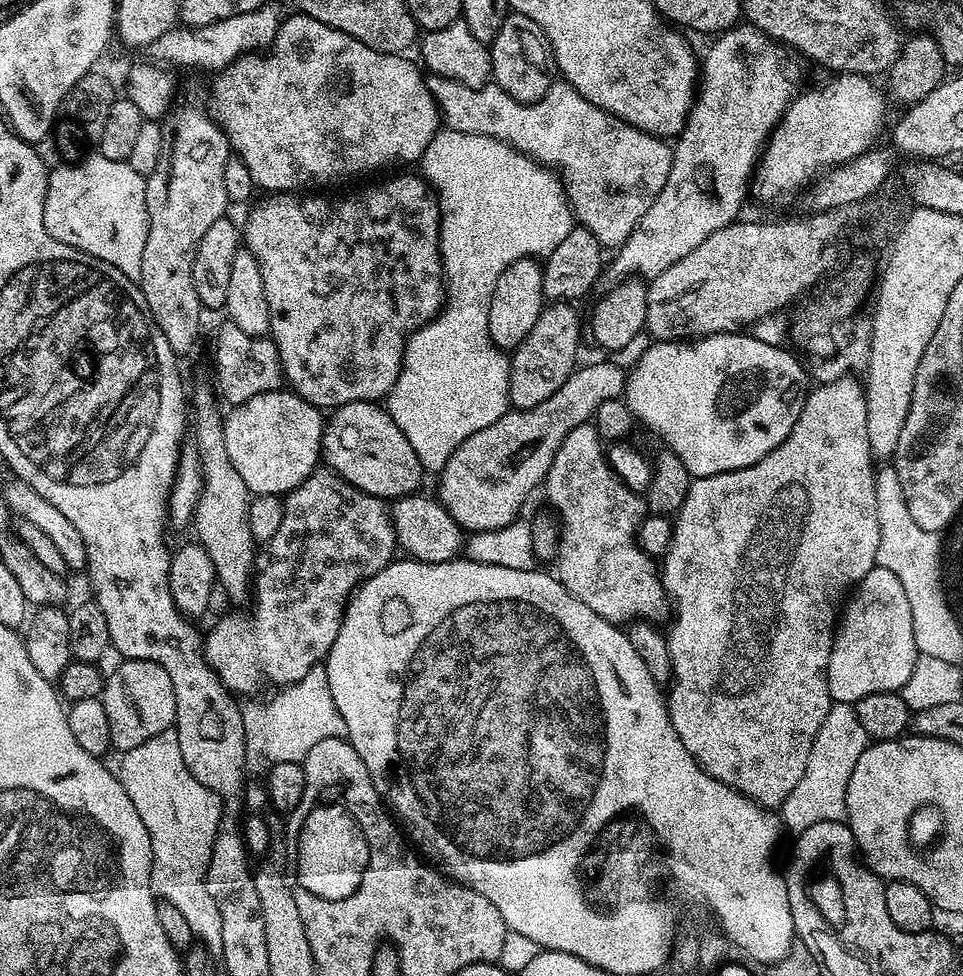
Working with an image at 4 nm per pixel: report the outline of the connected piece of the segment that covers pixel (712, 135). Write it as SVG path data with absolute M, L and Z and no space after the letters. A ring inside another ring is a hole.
M741 22L735 28L719 33L713 40L716 41L709 46L708 53L702 56L702 75L688 120L674 140L666 186L662 186L658 198L650 202L650 210L642 214L630 238L615 249L613 256L616 257L607 261L602 272L605 281L624 282L629 278L643 278L651 282L655 276L662 274L662 270L674 266L678 258L686 258L690 250L702 246L710 234L737 223L739 216L736 215L743 210L748 192L750 196L750 185L756 175L756 165L764 154L764 146L794 99L797 88L788 69L788 60L784 57L785 49L771 36L753 24Z

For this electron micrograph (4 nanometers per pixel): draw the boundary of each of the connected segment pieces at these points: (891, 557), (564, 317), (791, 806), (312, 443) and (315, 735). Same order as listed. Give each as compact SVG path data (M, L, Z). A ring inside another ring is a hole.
M877 467L874 475L874 498L880 531L877 565L890 570L890 574L894 574L898 582L902 582L902 590L906 590L906 596L940 596L940 589L937 587L936 548L942 543L941 533L922 530L922 526L918 526L918 522L910 518L910 510L906 510L906 498L902 494L902 484L898 482L895 467Z
M556 302L540 312L530 334L513 349L509 364L509 403L515 409L533 408L550 398L572 371L575 371L580 340L580 320L575 308L568 302Z
M833 702L822 726L818 726L802 779L798 781L798 786L794 786L794 790L790 790L790 798L786 798L786 802L778 809L779 819L787 831L789 828L792 834L799 834L810 830L810 826L818 822L843 821L847 817L846 786L850 786L850 774L854 774L854 766L858 758L862 758L869 743L866 730L862 730L862 722L858 722L855 707Z
M291 390L258 394L235 405L224 416L226 454L234 462L234 470L246 482L249 493L283 497L294 491L322 460L320 447L324 437L326 416Z
M323 667L310 669L304 678L283 685L277 692L280 693L273 698L272 704L264 704L261 708L256 704L243 705L244 751L249 757L265 756L272 764L298 764L325 738L347 737L346 722L342 714L338 714L338 706L334 706L328 675L324 673Z

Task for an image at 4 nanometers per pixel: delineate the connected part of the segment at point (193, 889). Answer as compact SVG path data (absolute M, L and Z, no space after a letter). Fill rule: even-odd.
M169 730L142 742L142 746L134 746L134 750L123 753L119 757L118 775L126 794L130 794L130 802L134 802L134 810L138 810L138 818L142 818L142 826L146 826L146 834L150 834L152 847L152 891L160 900L170 902L186 918L186 926L192 928L193 937L213 954L222 950L222 914L218 914L218 902L206 890L206 870L210 866L212 847L216 835L222 827L222 817L226 808L222 797L211 792L186 766L182 758L182 746L178 746L175 731Z

